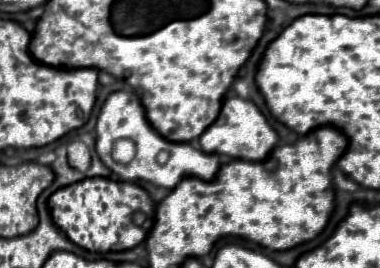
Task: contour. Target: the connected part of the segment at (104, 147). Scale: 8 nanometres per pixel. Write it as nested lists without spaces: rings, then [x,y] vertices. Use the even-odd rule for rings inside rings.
[[[116,91],[112,93],[106,103],[102,105],[98,123],[96,123],[96,153],[100,155],[102,163],[122,181],[148,181],[164,189],[174,189],[182,179],[186,177],[198,177],[198,179],[214,179],[220,167],[218,155],[206,155],[204,151],[192,147],[190,143],[170,143],[168,139],[162,139],[154,127],[150,127],[150,121],[146,119],[146,111],[134,95],[134,91]],[[118,139],[132,139],[136,143],[136,157],[128,165],[114,163],[110,157],[112,145]]]

